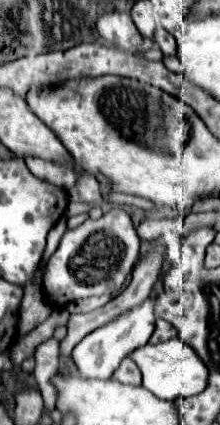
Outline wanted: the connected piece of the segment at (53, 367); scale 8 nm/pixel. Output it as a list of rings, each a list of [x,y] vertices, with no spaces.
[[[54,336],[48,338],[48,340],[44,340],[36,348],[34,378],[36,378],[38,390],[44,396],[44,406],[46,408],[54,408],[56,398],[58,398],[58,390],[52,384],[52,378],[58,372],[58,358],[60,358],[60,342]]]

